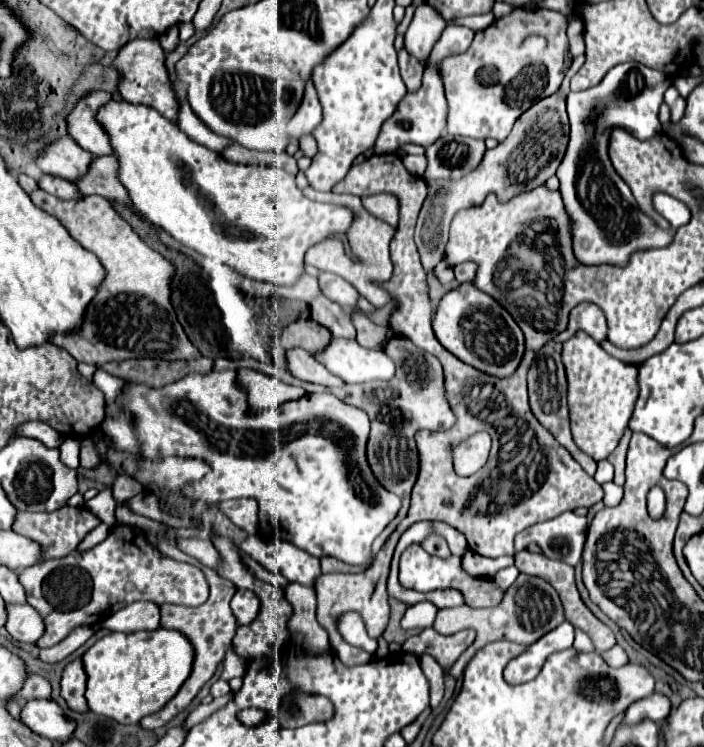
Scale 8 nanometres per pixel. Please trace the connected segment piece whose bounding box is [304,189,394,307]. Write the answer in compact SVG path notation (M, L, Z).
M304 189L304 195L310 197L312 201L348 205L348 207L356 209L356 221L352 223L350 233L346 233L344 239L322 241L322 243L310 247L308 253L306 253L306 263L314 265L314 267L318 267L322 271L336 273L336 275L344 277L346 281L350 281L356 287L356 291L362 297L366 297L376 307L384 307L386 303L390 303L392 295L380 283L386 283L392 277L392 261L390 261L388 245L390 245L390 241L394 237L394 229L388 223L376 219L374 215L368 215L368 211L360 203L360 197L356 197L356 195L336 195L332 191L322 193L322 191L314 191L314 189Z

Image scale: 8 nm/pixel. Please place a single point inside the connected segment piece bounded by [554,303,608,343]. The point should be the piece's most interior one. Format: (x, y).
(588, 317)

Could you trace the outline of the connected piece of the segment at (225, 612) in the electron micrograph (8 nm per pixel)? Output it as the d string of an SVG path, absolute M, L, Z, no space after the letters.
M198 563L198 567L202 567L204 575L206 575L206 581L210 585L210 597L206 603L202 603L200 607L182 607L182 605L162 605L160 607L160 613L162 613L162 627L172 627L172 629L178 629L182 631L194 645L194 667L192 667L192 673L188 677L188 681L180 687L180 693L176 693L176 697L172 701L168 701L168 705L164 705L164 709L160 709L160 713L154 713L154 715L148 715L140 721L140 725L144 729L158 729L162 725L166 725L168 721L172 721L178 713L182 713L190 703L192 699L196 697L196 693L204 687L206 681L210 681L210 677L214 675L216 667L222 663L222 659L226 657L226 651L232 647L232 639L236 635L236 629L238 629L238 621L230 609L230 599L234 597L236 593L236 587L232 581L228 579L222 579L214 569L210 567L204 567L202 563Z

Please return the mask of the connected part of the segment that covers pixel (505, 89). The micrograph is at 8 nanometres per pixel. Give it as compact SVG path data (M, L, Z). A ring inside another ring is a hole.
M514 9L510 15L496 19L488 29L478 31L470 49L460 55L446 57L444 61L444 87L448 97L448 133L472 139L494 137L498 141L506 139L516 119L530 109L542 97L558 91L572 57L568 53L566 39L566 17L558 11L540 9L536 13L526 13L524 9Z

